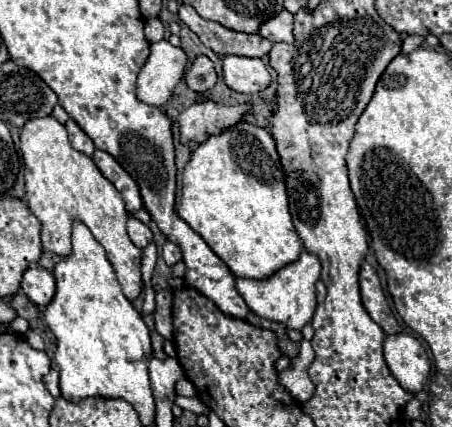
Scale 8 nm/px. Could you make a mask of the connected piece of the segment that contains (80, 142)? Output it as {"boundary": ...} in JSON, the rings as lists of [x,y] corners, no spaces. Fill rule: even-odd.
{"boundary":[[[69,120],[67,122],[67,132],[69,132],[69,140],[71,140],[71,146],[79,152],[83,152],[85,156],[93,156],[93,150],[95,150],[95,144],[91,142],[91,138],[73,122]]]}

